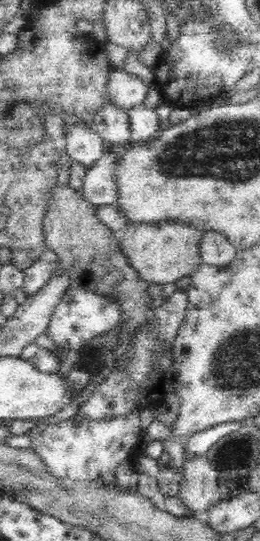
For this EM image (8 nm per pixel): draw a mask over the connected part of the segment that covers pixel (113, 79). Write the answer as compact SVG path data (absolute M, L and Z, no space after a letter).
M125 70L111 71L106 87L110 102L126 110L143 104L149 88L141 78Z

